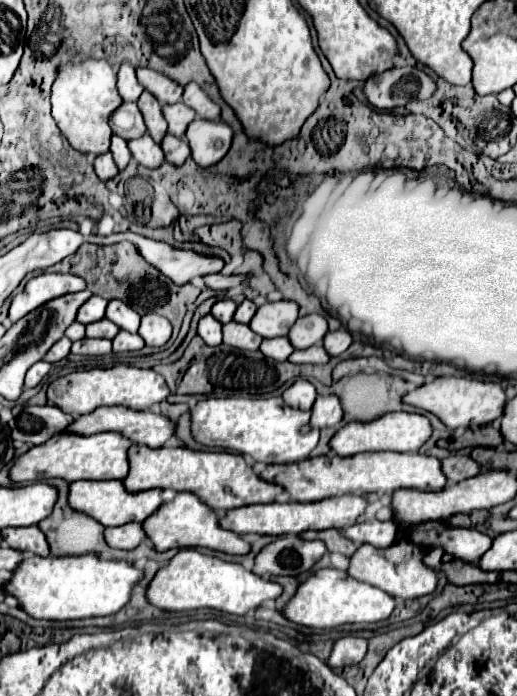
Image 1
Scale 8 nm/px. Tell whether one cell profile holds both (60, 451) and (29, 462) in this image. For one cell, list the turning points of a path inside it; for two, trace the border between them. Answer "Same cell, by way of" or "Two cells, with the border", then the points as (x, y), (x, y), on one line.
Same cell, by way of (44, 460)

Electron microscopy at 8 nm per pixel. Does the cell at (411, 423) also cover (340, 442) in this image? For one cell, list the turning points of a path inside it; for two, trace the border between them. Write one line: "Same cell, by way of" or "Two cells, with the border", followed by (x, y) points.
Same cell, by way of (374, 429)

